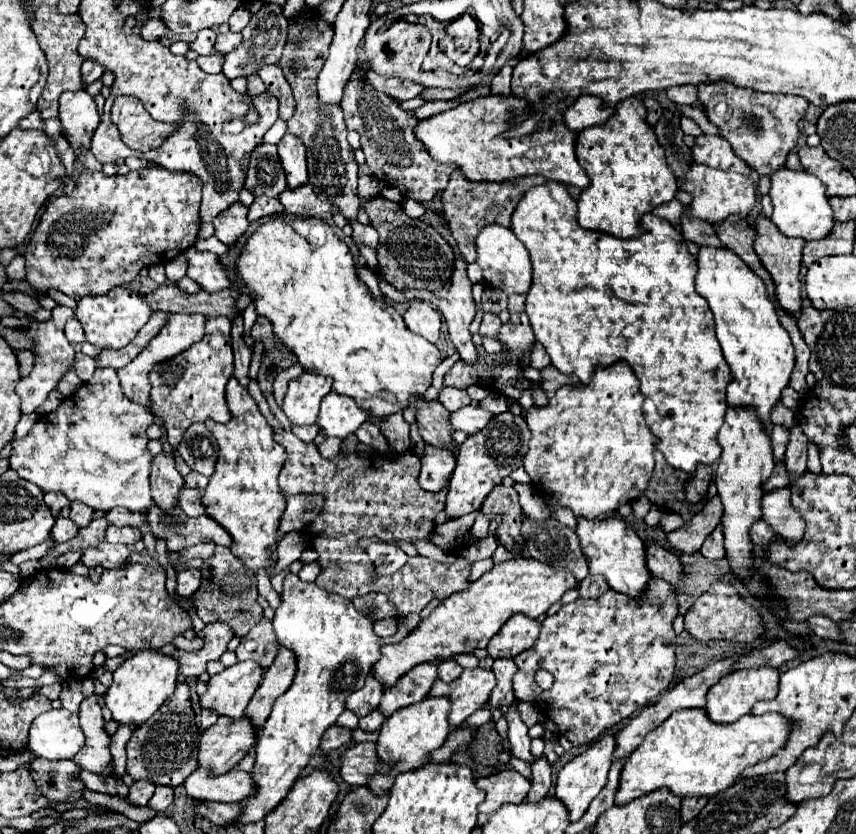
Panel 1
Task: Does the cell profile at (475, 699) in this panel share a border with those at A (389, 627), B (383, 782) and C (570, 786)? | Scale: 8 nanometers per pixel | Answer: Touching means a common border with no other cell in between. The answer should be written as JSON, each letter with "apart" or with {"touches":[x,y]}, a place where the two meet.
{"A":"apart","B":{"touches":[450,705]},"C":"apart"}

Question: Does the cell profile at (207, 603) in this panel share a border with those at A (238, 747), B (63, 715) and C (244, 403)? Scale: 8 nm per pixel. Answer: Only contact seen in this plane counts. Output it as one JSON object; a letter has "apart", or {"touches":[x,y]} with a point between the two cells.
{"A":"apart","B":"apart","C":{"touches":[242,561]}}

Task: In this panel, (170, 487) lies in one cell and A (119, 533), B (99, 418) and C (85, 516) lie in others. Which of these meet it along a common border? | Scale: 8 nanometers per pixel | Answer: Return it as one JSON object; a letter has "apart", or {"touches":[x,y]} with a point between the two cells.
{"A":"apart","B":{"touches":[148,482]},"C":"apart"}

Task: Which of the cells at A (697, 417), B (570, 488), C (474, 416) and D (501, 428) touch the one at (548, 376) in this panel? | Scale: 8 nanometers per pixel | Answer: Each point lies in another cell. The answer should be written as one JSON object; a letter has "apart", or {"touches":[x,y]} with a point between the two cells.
{"A":{"touches":[565,373]},"B":{"touches":[562,386]},"C":"apart","D":"apart"}

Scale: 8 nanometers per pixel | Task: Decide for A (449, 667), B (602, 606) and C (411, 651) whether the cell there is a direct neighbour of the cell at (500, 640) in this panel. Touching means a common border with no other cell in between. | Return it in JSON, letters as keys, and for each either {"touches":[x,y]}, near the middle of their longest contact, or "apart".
{"A":"apart","B":{"touches":[530,646]},"C":{"touches":[507,621]}}

